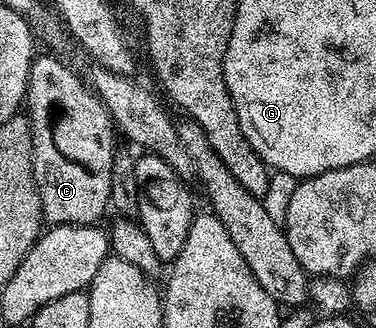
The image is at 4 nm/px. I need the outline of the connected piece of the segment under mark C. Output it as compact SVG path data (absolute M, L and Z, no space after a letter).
M39 54L31 62L31 79L27 82L27 94L25 97L25 108L31 111L29 115L29 123L31 125L31 165L35 171L35 185L39 188L39 197L41 198L41 206L43 207L43 218L48 225L58 226L60 224L90 224L92 226L100 223L99 219L106 213L109 208L111 198L111 171L113 170L113 158L117 151L115 138L117 139L117 131L115 125L111 121L111 116L107 112L101 100L94 91L84 82L84 79L77 75L67 64L63 64L54 54Z

